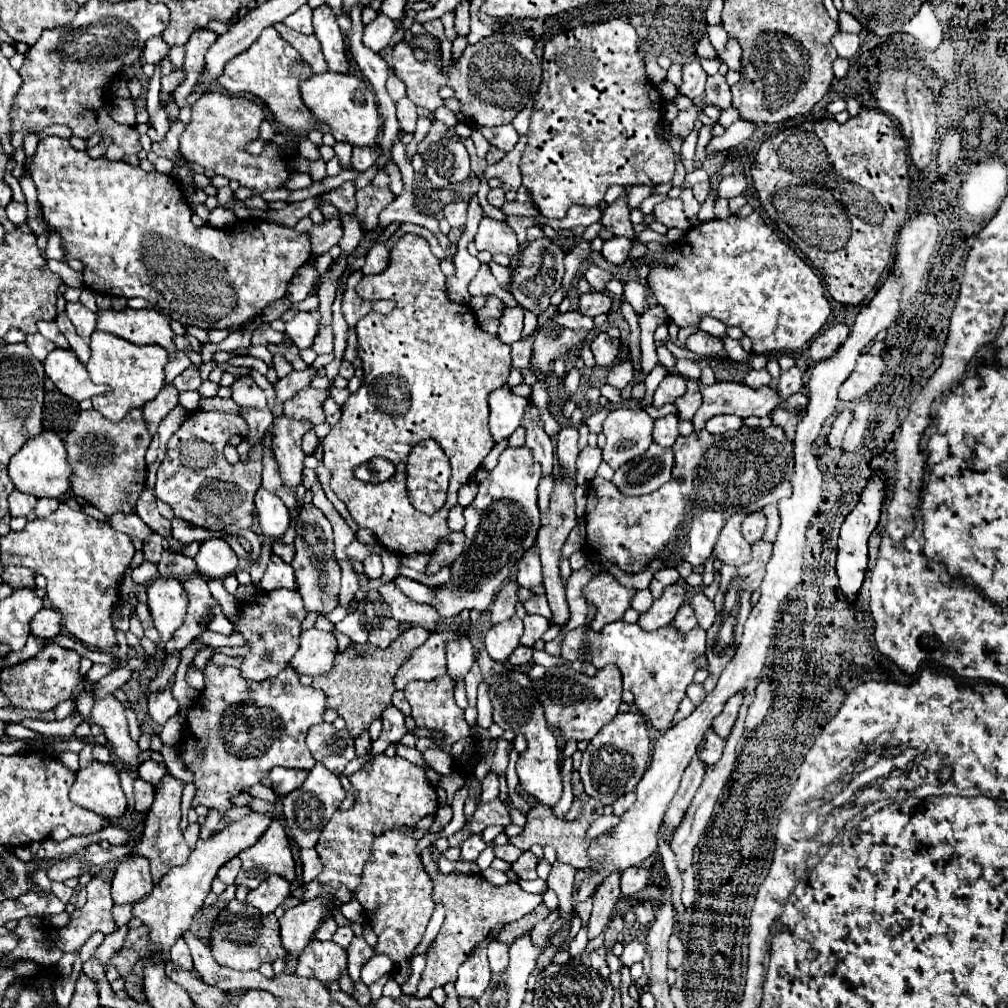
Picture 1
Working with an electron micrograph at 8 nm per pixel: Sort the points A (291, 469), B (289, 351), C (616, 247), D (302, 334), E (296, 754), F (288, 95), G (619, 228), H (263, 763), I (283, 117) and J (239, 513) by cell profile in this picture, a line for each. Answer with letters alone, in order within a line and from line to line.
A
B
C
D
E H
F I
G
J

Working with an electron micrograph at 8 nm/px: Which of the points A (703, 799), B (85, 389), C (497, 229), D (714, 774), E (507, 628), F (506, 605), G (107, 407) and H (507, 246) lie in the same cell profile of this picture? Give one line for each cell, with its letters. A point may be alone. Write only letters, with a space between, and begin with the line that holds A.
A D
B
C H
E
F
G

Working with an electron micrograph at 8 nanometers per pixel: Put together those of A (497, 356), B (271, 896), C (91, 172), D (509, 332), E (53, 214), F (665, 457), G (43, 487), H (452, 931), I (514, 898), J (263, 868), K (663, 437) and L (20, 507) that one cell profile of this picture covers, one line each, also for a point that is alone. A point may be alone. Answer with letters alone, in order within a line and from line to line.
A
B
C E
D
F
G
H I
J
K
L

